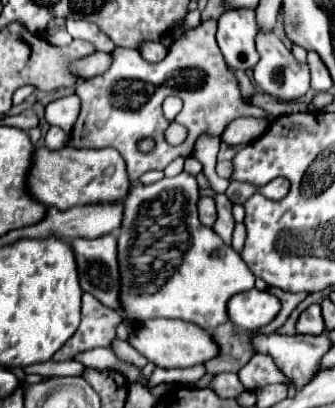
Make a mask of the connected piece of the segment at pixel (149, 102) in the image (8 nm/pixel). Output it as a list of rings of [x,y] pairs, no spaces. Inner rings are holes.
[[[204,20],[200,26],[196,26],[192,30],[186,30],[182,34],[184,34],[184,42],[172,42],[172,46],[168,48],[168,56],[162,62],[150,64],[150,62],[146,62],[140,56],[138,50],[116,48],[112,52],[112,66],[104,74],[94,76],[90,80],[82,80],[78,84],[78,88],[76,88],[76,94],[82,100],[82,110],[80,110],[80,116],[78,116],[76,124],[74,124],[74,130],[70,134],[70,146],[74,146],[74,148],[108,148],[108,146],[116,148],[120,152],[120,156],[124,158],[124,162],[126,162],[126,172],[128,172],[130,182],[136,182],[148,170],[164,170],[178,156],[188,158],[192,154],[192,150],[194,150],[196,140],[202,134],[220,138],[224,128],[228,126],[228,122],[232,122],[232,120],[236,120],[240,116],[268,118],[270,122],[274,120],[270,114],[264,114],[262,108],[248,106],[244,102],[242,92],[240,92],[240,82],[234,76],[234,72],[226,66],[224,56],[222,56],[218,44],[216,44],[216,38],[214,38],[216,20]],[[170,94],[180,96],[182,102],[184,102],[182,112],[172,120],[176,124],[186,126],[186,130],[188,130],[188,136],[186,136],[186,140],[180,146],[170,146],[166,142],[166,138],[164,138],[164,132],[170,126],[170,120],[166,120],[164,114],[162,114],[162,102]],[[144,138],[152,138],[154,144],[156,144],[150,152],[140,152],[138,150],[138,142],[144,140]]]

